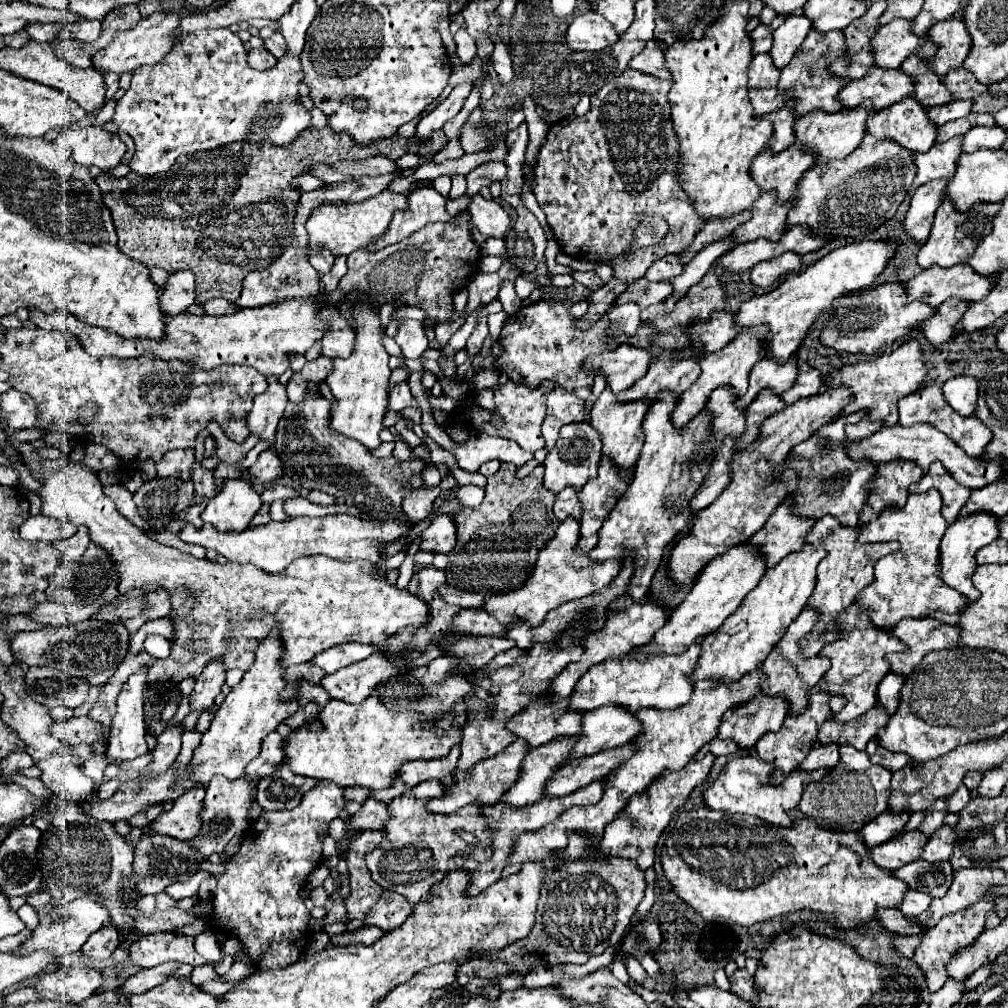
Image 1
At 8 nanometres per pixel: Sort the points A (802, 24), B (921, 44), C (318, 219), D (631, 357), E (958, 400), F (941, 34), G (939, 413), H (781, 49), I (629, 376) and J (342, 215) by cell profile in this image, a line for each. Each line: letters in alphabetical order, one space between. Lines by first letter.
A H
B
C J
D I
E
F
G

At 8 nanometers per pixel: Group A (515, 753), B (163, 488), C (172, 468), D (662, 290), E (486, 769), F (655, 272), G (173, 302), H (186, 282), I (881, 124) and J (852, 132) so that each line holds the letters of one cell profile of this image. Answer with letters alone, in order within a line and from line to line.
A E
B
C
D
F
G H
I
J

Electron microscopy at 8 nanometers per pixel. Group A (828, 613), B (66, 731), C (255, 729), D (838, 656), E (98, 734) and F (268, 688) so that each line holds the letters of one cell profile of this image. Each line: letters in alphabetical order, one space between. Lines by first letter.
A
B E
C F
D

